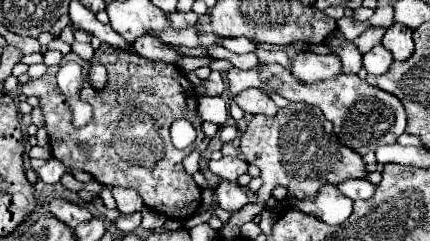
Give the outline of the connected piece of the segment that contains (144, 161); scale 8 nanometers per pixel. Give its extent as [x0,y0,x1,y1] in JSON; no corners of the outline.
[22,43,204,221]

